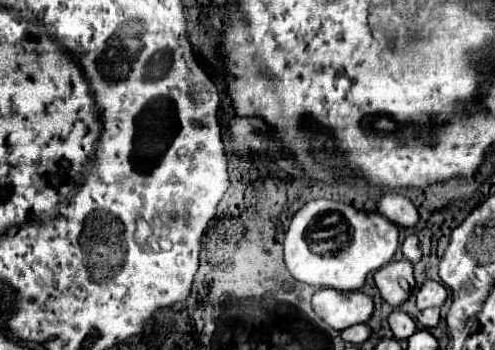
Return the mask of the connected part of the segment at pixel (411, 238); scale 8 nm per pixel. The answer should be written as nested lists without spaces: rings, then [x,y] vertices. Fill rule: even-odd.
[[[410,234],[406,236],[406,240],[404,240],[404,244],[402,244],[402,252],[404,252],[404,256],[406,256],[412,264],[416,264],[416,262],[422,258],[422,250],[416,235]]]

